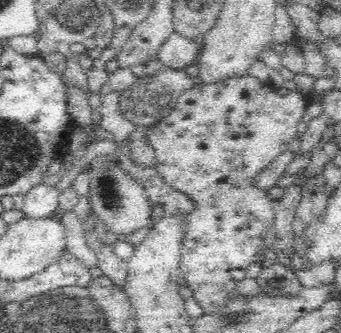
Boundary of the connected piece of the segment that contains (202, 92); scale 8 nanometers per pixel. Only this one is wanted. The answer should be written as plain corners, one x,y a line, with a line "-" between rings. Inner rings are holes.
249,73
241,77
235,77
233,79
227,79
223,83
215,83
215,85
206,85
201,83
199,85
192,86
188,91
183,93
183,96
175,104
173,111
168,116
164,116
157,123
154,123
146,129
146,134
150,144
156,151
156,168
159,171
159,175
175,189
188,193
195,201
196,208
192,212
188,212
189,231
187,231
187,237
182,243
182,259
180,275
188,283
189,289
193,291
194,298
202,306
204,311
213,311
215,307
223,305
231,293
236,289
237,284
245,279
245,271
251,263
256,261
256,257
260,253
262,248
262,234
273,225
273,205
274,200
268,197
266,192
257,190
253,186
253,177
265,167
269,165
271,161
277,156
280,156
283,152
287,152
289,143
294,140
297,133
297,125
301,121
301,117
306,113
305,107
309,104
300,92
289,91
287,95
281,96
276,93
275,88
272,85
263,84
259,79
252,77

